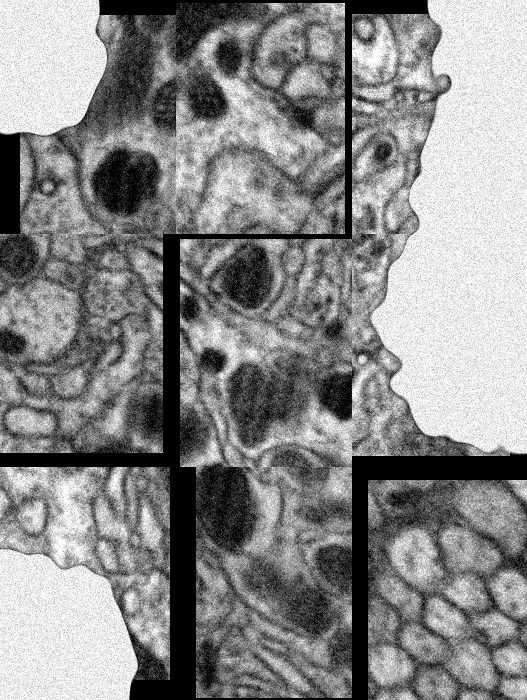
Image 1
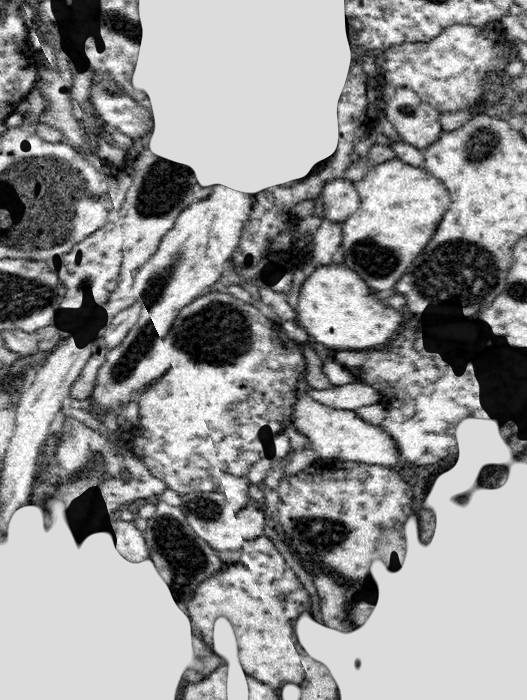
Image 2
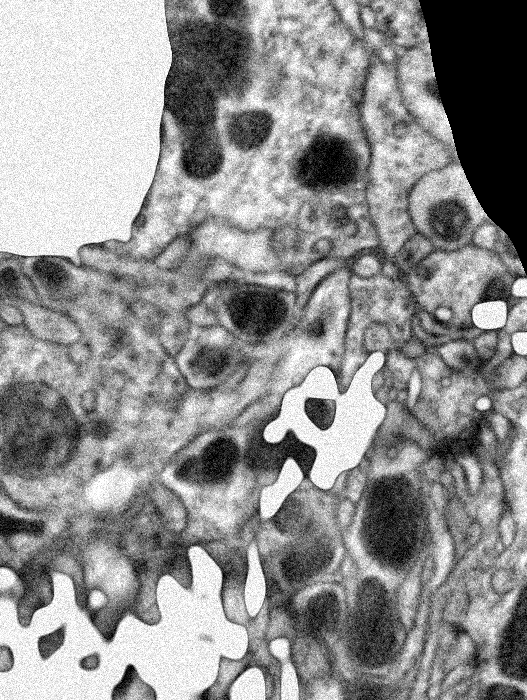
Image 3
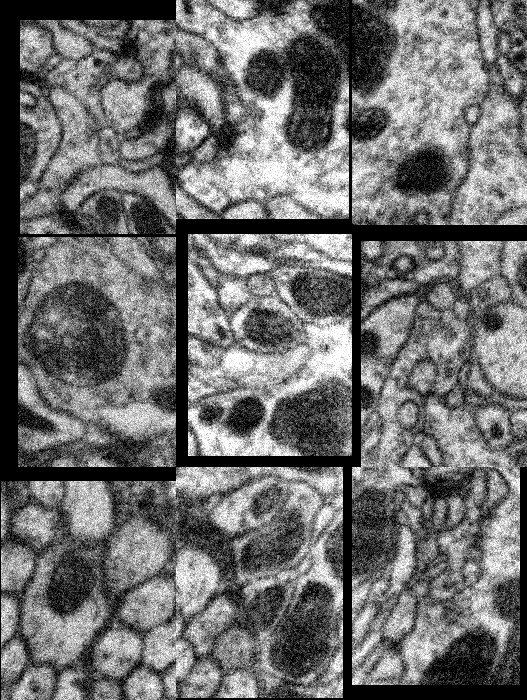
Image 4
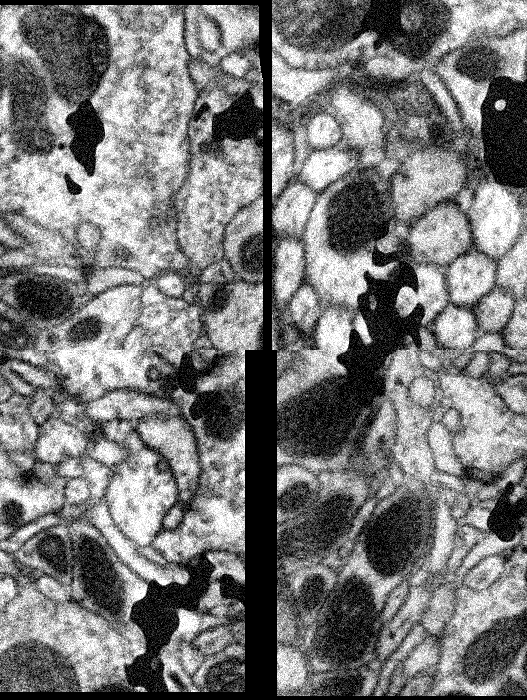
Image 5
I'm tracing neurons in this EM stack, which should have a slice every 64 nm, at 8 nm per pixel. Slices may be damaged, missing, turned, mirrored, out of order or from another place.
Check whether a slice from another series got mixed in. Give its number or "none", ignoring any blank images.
2

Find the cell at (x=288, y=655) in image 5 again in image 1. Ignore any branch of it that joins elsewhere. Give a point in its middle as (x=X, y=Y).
(x=388, y=665)

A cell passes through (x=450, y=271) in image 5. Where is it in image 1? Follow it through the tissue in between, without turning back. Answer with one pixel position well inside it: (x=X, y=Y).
(x=467, y=593)

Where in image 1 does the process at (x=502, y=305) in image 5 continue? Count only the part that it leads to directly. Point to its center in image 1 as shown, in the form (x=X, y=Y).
(x=443, y=620)

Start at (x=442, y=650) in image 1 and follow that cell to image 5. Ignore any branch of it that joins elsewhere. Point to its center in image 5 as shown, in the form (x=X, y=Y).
(x=525, y=329)

